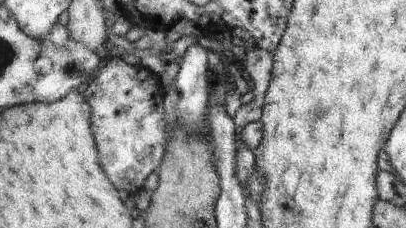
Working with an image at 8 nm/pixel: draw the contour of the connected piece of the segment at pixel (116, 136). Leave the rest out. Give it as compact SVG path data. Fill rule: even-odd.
M112 58L102 65L98 75L90 80L82 95L90 106L90 129L98 150L98 163L102 171L113 180L114 187L128 193L140 193L150 173L160 167L167 145L166 120L164 117L164 96L160 81L142 65L130 65L122 58Z

